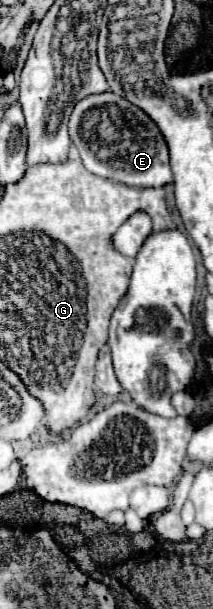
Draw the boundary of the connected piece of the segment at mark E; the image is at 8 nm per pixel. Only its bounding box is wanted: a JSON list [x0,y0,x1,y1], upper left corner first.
[70,93,172,187]

